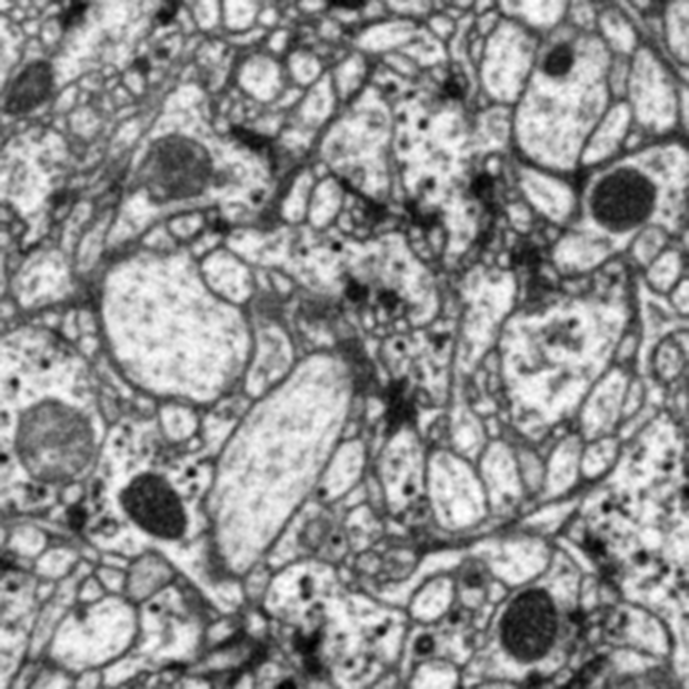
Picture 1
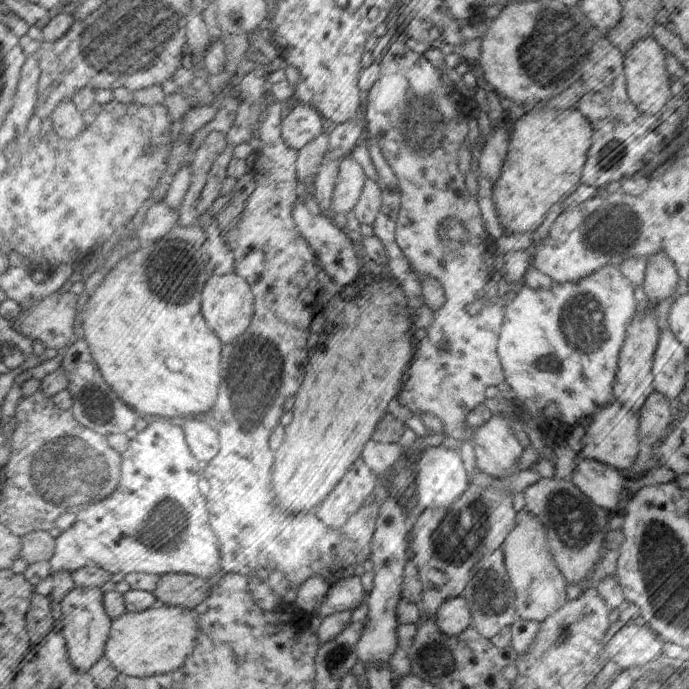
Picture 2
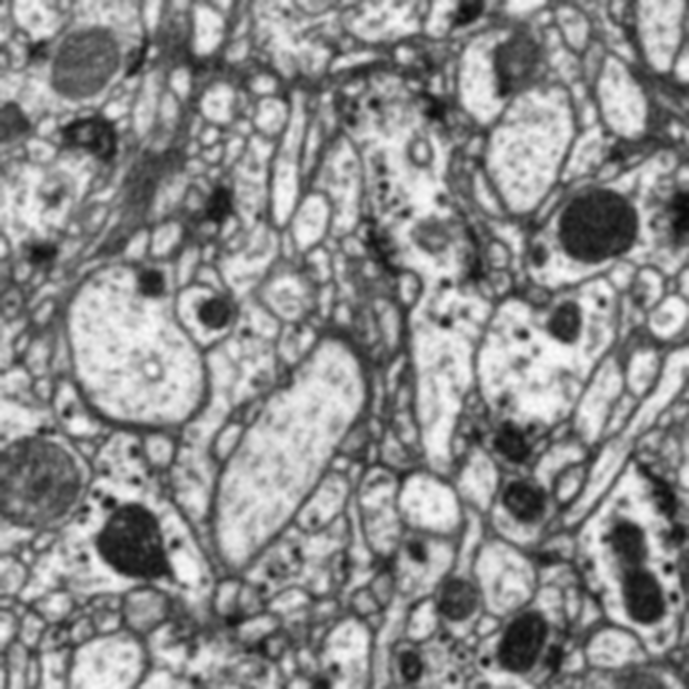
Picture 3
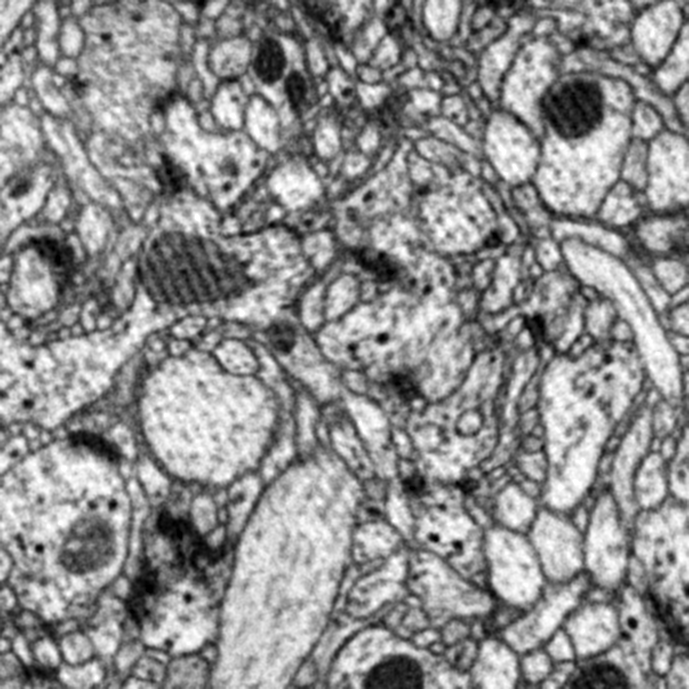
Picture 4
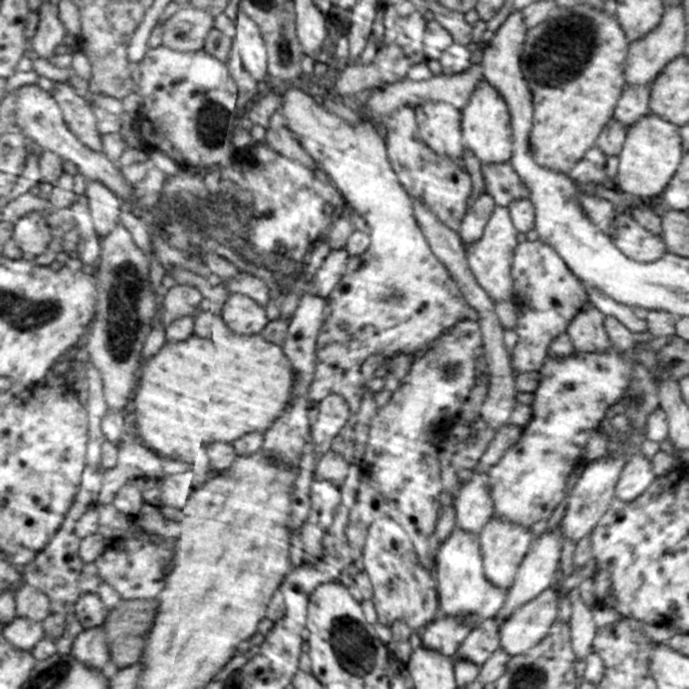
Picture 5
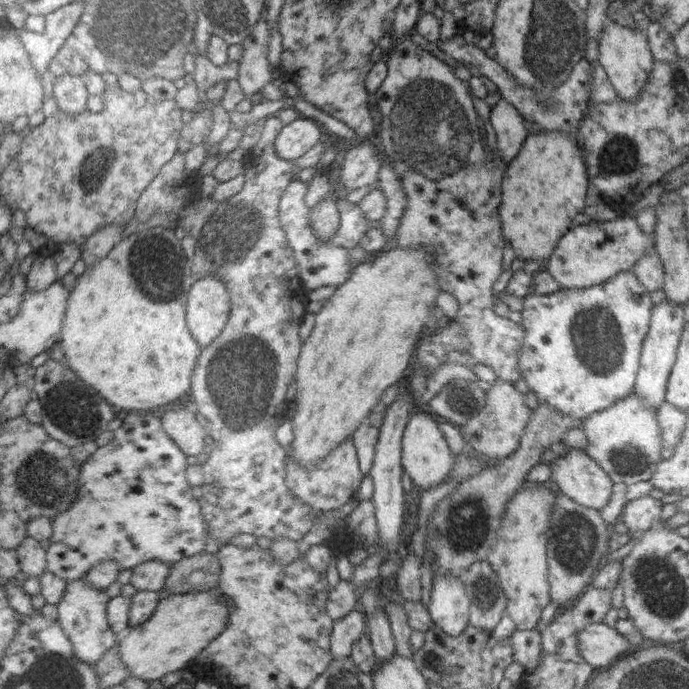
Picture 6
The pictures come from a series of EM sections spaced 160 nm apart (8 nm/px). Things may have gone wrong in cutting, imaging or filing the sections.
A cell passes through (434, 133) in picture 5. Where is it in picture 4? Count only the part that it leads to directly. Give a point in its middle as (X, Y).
(445, 153)

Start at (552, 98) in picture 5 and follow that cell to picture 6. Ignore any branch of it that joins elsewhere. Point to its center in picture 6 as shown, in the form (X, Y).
(538, 195)

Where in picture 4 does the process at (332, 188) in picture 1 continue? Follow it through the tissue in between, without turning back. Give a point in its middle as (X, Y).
(343, 294)

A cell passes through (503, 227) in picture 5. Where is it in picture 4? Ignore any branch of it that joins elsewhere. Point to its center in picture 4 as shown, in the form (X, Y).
(509, 273)

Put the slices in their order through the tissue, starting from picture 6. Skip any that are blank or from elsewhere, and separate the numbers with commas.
6, 2, 3, 1, 4, 5

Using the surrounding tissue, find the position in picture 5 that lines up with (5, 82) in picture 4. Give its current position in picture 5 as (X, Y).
(0, 49)

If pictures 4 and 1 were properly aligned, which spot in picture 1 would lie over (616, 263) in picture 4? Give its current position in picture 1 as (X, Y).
(593, 215)

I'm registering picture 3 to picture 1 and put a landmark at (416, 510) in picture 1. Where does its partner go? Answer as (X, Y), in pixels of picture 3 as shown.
(399, 543)

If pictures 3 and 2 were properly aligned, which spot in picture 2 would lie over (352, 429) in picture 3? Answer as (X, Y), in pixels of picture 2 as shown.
(377, 416)

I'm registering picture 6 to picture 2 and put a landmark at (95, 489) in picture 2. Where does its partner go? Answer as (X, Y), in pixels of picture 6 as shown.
(76, 498)

